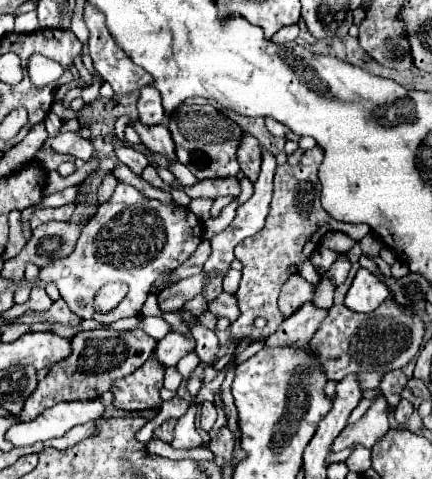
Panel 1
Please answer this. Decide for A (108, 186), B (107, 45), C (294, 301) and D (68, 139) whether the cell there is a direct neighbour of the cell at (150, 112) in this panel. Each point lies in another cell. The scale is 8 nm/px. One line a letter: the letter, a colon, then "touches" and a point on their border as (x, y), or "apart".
A: apart
B: touches (144, 85)
C: apart
D: apart

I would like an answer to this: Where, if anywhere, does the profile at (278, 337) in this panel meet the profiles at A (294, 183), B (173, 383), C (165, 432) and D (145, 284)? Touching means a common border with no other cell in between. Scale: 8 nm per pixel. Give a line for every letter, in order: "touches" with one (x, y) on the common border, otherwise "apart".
A: touches (273, 332)
B: apart
C: apart
D: apart

